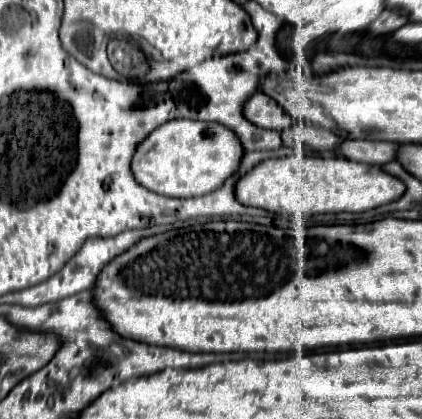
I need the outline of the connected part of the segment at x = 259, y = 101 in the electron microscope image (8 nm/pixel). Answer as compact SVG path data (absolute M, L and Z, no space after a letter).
M255 92L245 102L243 116L259 128L277 130L277 132L283 132L285 128L295 124L293 118L289 118L289 114L285 114L285 110L277 102L271 102L271 98L261 94L261 92Z

